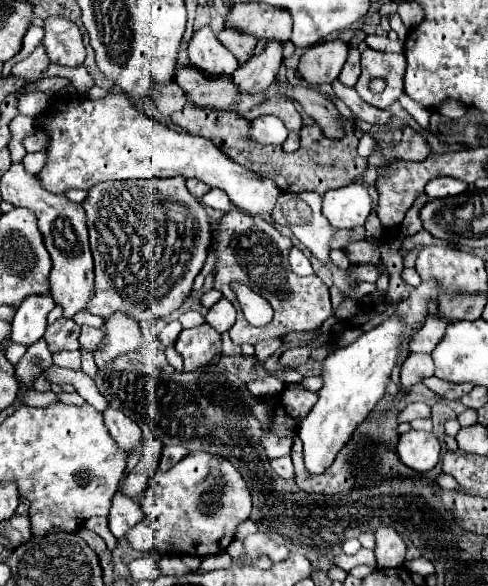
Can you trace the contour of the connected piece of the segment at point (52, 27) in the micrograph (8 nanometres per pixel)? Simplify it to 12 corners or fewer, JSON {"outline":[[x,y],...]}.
{"outline":[[44,21],[42,45],[54,63],[78,67],[86,49],[76,23]]}

